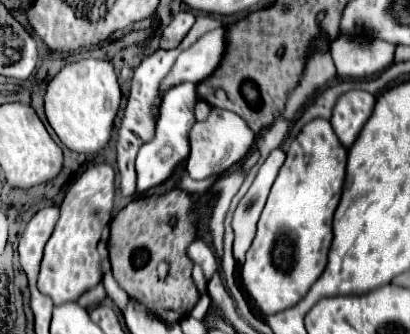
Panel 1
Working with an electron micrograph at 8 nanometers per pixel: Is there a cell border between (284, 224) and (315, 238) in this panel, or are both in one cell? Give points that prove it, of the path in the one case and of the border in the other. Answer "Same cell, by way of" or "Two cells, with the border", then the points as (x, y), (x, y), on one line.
Same cell, by way of (298, 230)

